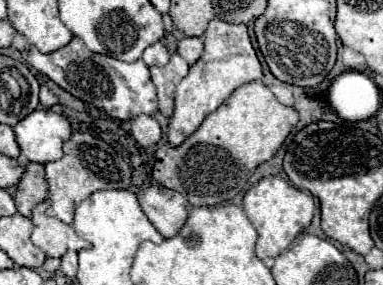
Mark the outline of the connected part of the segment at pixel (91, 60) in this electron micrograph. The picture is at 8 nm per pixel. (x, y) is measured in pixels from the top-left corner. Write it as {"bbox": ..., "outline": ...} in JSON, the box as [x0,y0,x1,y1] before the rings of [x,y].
{"bbox":[21,37,157,121],"outline":[[[73,37],[71,43],[67,43],[65,47],[47,55],[39,53],[33,45],[27,45],[21,55],[31,67],[47,75],[53,83],[57,83],[77,99],[91,103],[99,109],[105,109],[115,119],[127,121],[133,119],[135,115],[143,115],[143,113],[153,115],[157,111],[155,85],[149,77],[149,67],[141,59],[133,63],[125,63],[109,55],[91,53],[77,37]]]}

